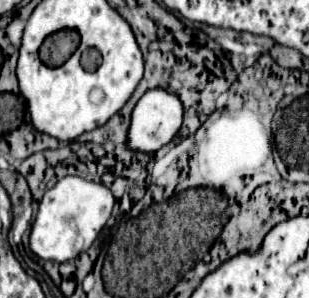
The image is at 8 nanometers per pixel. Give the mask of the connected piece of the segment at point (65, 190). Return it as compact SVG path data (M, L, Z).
M79 176L61 178L51 190L45 192L39 202L39 210L31 228L31 250L39 258L53 262L77 258L95 242L111 216L113 204L115 198L107 186L83 180Z

